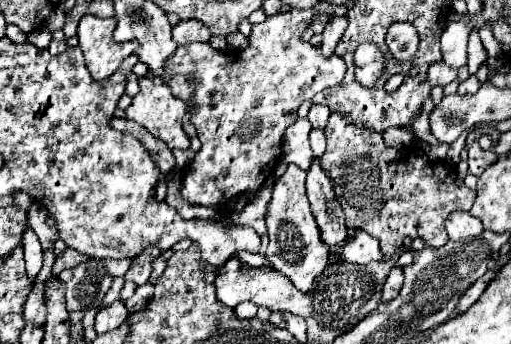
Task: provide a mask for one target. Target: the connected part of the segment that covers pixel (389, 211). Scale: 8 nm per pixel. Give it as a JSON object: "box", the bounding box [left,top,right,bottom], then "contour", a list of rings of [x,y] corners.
{"box":[321,113,475,261],"contour":[[[333,113],[329,117],[329,123],[325,127],[325,137],[327,137],[327,151],[321,157],[321,167],[329,173],[329,177],[335,183],[335,195],[343,205],[347,227],[363,229],[371,237],[381,241],[381,251],[385,253],[385,261],[395,253],[395,249],[403,243],[405,237],[421,237],[425,245],[429,247],[441,247],[449,241],[445,233],[445,219],[451,211],[469,211],[473,201],[475,201],[475,191],[455,185],[455,171],[449,163],[445,161],[431,161],[423,159],[417,155],[413,149],[403,149],[405,151],[405,161],[385,161],[383,153],[387,145],[383,143],[381,133],[375,133],[371,129],[361,129],[351,123],[347,123],[341,115]]]}

